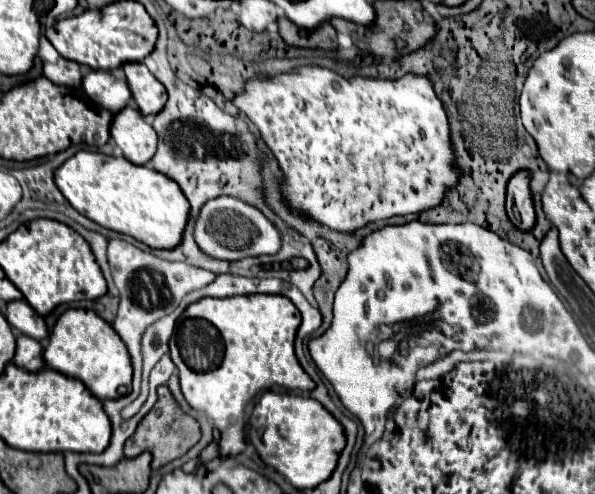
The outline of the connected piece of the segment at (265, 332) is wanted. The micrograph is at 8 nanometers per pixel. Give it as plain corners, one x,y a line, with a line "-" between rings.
252,294
252,296
234,296
234,298
202,298
194,304
190,304
182,316
180,316
180,322
178,322
178,330
176,330
176,346
178,346
178,354
180,358
174,358
176,360
176,366
178,366
178,376
180,376
180,388
182,388
182,394
186,398
186,402
194,408
194,410
200,410
204,412
208,418
214,420
214,428
222,432
222,438
218,442
218,450
220,450
220,456
236,456
240,452
244,452
246,448
246,440
244,440
244,408
246,408
246,402
258,392
258,390
268,390
272,386
282,386
286,390
312,390
314,388
314,382
312,378
302,370
302,366
298,364
296,360
296,354
294,354
294,336
296,336
296,330
300,326
300,312
296,310
296,306
284,298
284,296
270,296
270,294

